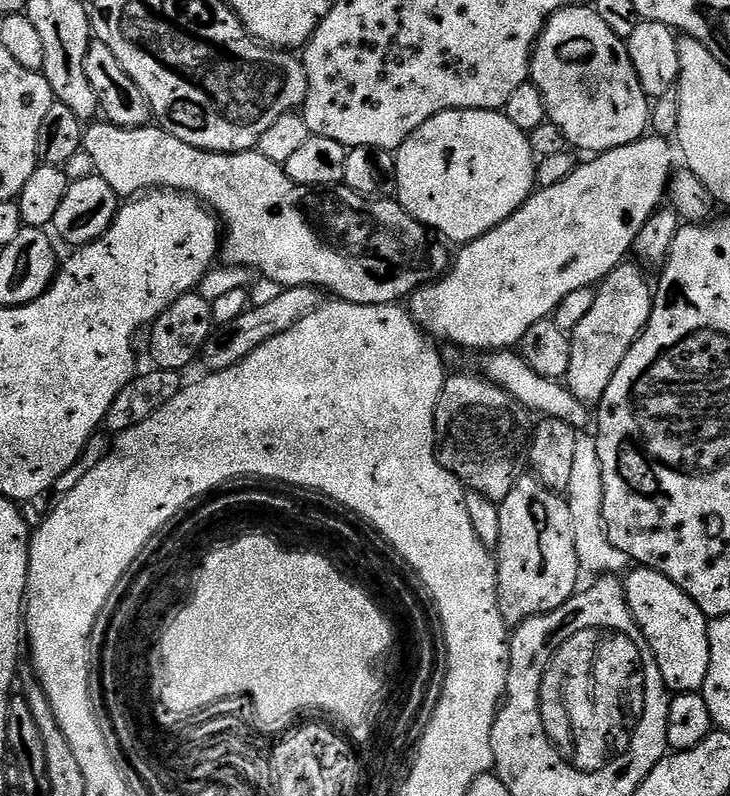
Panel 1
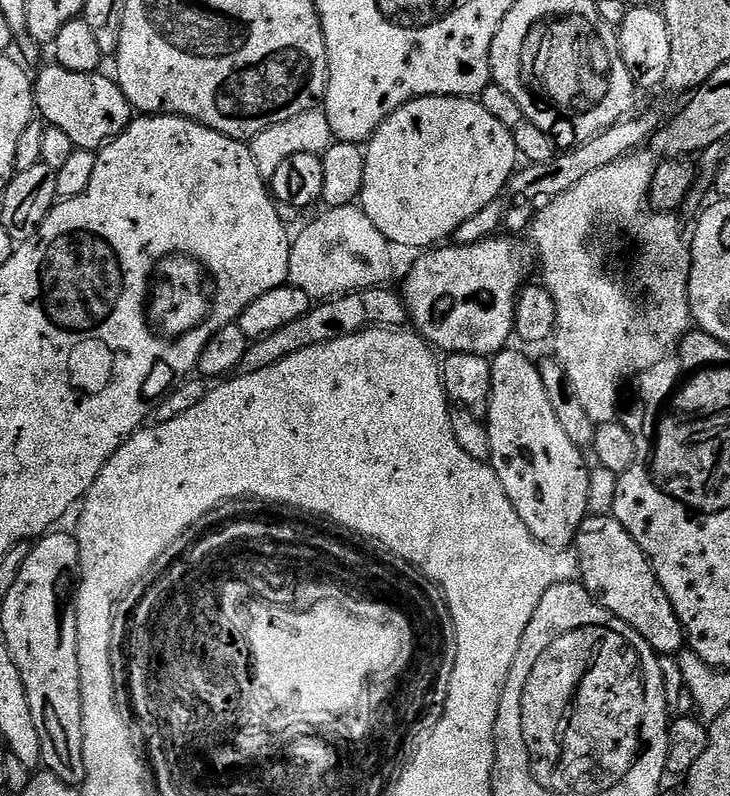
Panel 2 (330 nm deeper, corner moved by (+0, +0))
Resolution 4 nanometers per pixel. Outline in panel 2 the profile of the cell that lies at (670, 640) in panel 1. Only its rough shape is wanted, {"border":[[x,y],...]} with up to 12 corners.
{"border":[[615,518],[576,533],[578,576],[653,652],[685,647],[652,564]]}

